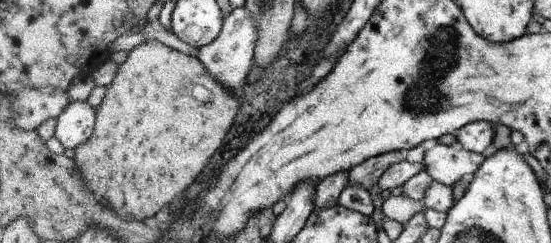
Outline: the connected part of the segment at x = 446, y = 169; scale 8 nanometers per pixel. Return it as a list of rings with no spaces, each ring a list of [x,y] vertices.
[[[438,143],[425,151],[423,157],[424,170],[446,186],[453,187],[464,175],[472,175],[482,165],[482,161],[491,155],[490,147],[483,153],[474,153],[463,149],[458,144],[442,145]]]

